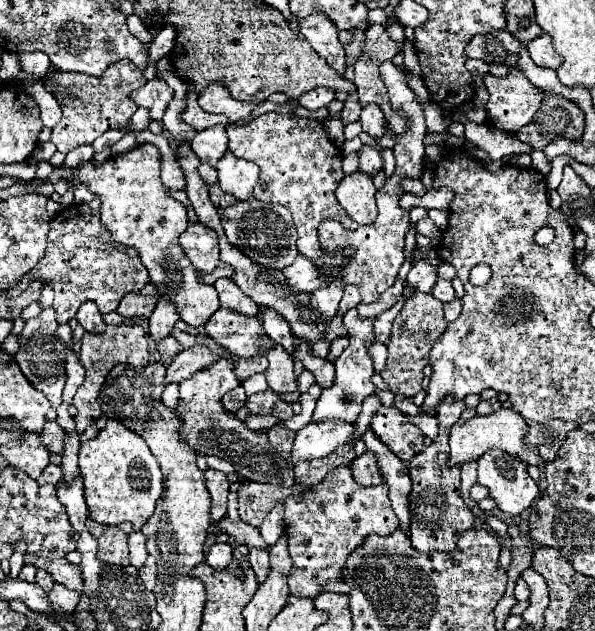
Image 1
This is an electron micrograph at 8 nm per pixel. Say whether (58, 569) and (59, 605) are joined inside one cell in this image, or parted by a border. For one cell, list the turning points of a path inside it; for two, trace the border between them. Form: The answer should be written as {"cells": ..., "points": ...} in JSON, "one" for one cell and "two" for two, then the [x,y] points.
{"cells":"two","points":[[55,583],[63,584],[66,588],[71,588],[72,590],[82,592]]}

